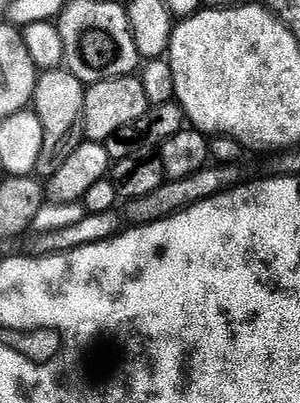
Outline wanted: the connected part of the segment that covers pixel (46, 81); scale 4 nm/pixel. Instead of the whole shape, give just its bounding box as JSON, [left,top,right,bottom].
[32,67,87,179]

